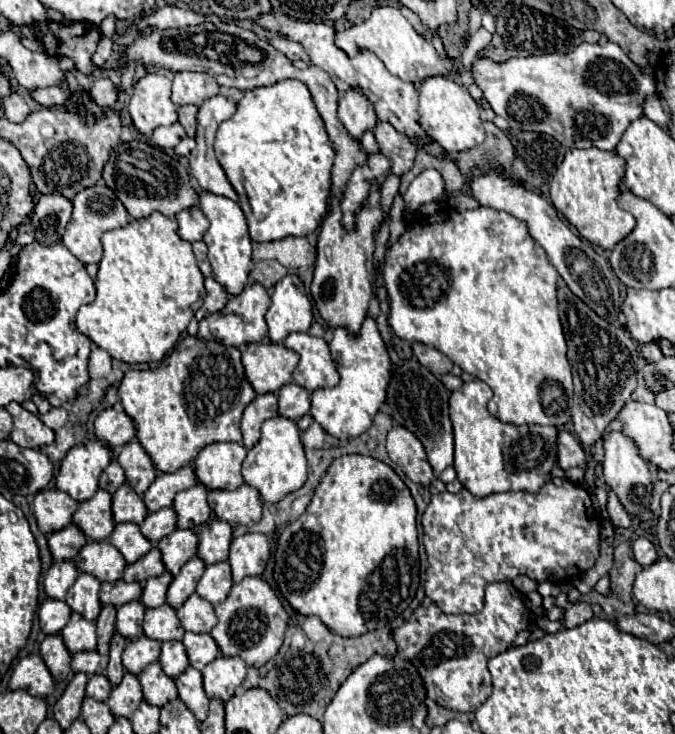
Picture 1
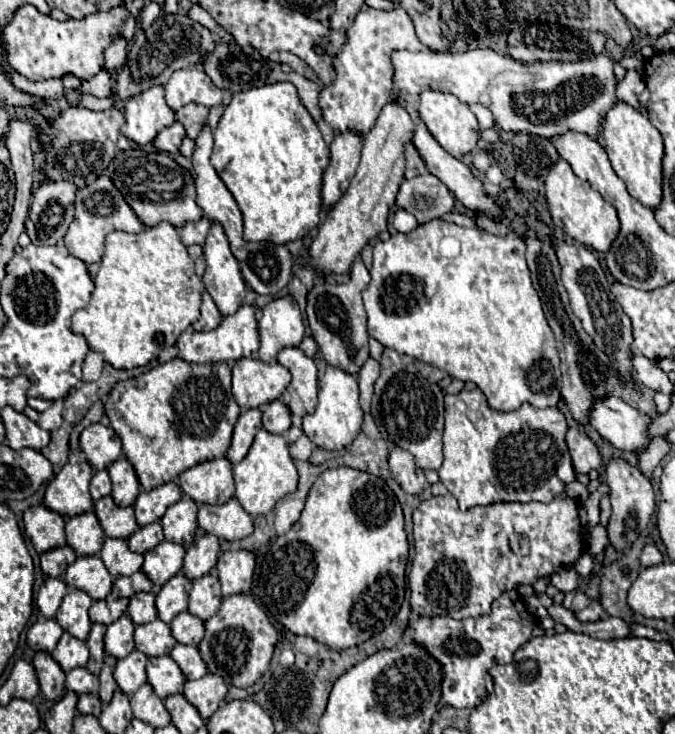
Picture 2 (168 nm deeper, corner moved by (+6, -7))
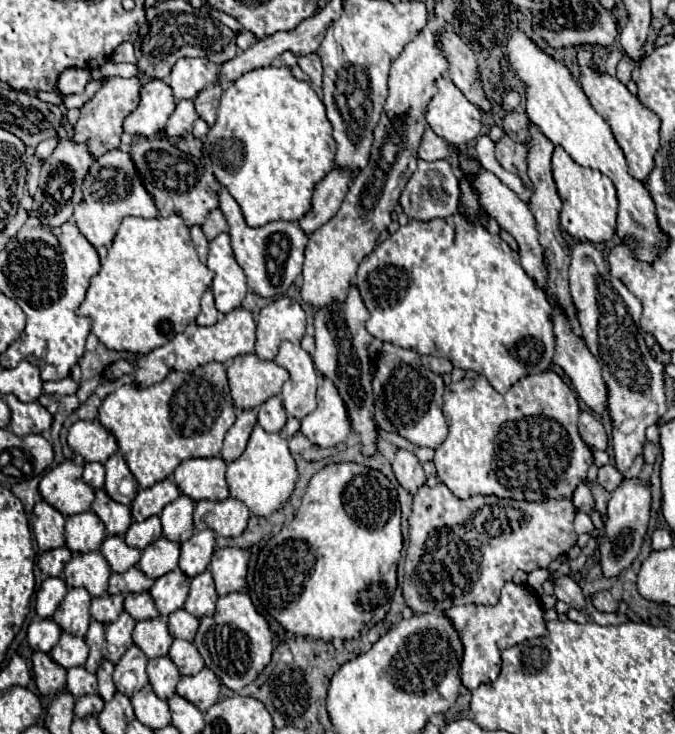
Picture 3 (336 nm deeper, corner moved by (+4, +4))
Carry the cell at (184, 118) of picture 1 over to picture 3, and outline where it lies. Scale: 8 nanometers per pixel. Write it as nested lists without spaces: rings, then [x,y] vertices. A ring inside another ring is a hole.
[[[213,84],[211,88],[201,90],[193,100],[199,118],[205,120],[209,126],[213,126],[217,120],[217,108],[219,108],[221,94],[223,94],[223,88],[219,84]]]

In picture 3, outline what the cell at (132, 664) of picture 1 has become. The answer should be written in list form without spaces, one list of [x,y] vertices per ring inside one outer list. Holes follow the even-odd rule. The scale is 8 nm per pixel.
[[[131,646],[131,648],[121,656],[121,660],[115,664],[113,682],[117,684],[117,688],[119,688],[121,692],[125,692],[125,688],[119,684],[119,680],[121,680],[121,676],[123,676],[125,672],[133,672],[133,674],[137,676],[137,686],[135,686],[133,692],[137,692],[139,688],[143,688],[143,686],[147,684],[145,666],[147,666],[147,656],[143,654],[143,650],[137,648],[137,646]]]

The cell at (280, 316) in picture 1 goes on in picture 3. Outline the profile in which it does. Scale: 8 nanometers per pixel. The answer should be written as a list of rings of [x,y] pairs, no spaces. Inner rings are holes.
[[[279,296],[259,312],[255,354],[261,360],[273,360],[283,340],[299,344],[303,334],[305,312],[301,304],[289,296]]]

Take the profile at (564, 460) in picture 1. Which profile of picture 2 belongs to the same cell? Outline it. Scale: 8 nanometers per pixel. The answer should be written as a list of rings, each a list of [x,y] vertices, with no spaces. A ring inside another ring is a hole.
[[[575,425],[567,431],[567,447],[577,473],[591,473],[593,469],[599,469],[603,465],[603,457],[597,445],[585,435],[585,431]]]

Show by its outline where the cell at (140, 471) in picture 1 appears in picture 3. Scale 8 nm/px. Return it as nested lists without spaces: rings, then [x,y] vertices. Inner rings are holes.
[[[113,454],[107,462],[105,462],[105,470],[107,470],[107,478],[105,478],[105,492],[115,500],[115,502],[121,502],[121,504],[131,504],[137,490],[139,490],[139,484],[137,480],[133,478],[125,458],[121,454]],[[123,482],[131,482],[133,484],[133,492],[131,494],[121,494],[121,484]]]

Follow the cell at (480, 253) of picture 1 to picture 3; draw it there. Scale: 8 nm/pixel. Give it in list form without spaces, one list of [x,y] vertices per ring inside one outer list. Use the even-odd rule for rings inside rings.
[[[453,214],[449,218],[435,218],[429,222],[419,222],[419,220],[409,220],[405,226],[401,226],[397,232],[389,234],[389,238],[385,242],[381,242],[369,256],[365,256],[365,260],[359,264],[357,270],[357,288],[361,292],[361,298],[371,314],[371,318],[367,320],[367,330],[383,340],[383,342],[391,342],[391,344],[399,344],[401,348],[411,348],[419,354],[431,354],[431,356],[441,356],[447,358],[453,366],[461,368],[461,370],[475,370],[481,372],[483,368],[483,376],[489,380],[489,384],[505,394],[513,384],[517,384],[521,378],[529,376],[529,374],[543,374],[549,372],[553,366],[553,356],[555,356],[555,332],[553,332],[553,308],[547,300],[547,294],[543,292],[543,288],[539,288],[535,284],[535,280],[521,268],[519,264],[519,254],[513,252],[509,248],[509,244],[505,240],[501,240],[497,234],[487,232],[487,228],[479,222],[469,222],[463,214]]]

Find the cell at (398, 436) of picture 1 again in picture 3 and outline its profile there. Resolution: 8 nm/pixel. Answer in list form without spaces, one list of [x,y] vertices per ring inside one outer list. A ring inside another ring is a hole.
[[[397,450],[393,460],[393,472],[399,484],[411,494],[415,494],[425,484],[425,472],[421,468],[421,462],[409,450]]]

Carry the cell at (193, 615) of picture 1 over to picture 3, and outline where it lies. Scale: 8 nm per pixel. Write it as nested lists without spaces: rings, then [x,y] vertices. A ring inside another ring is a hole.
[[[175,610],[173,614],[169,614],[167,618],[169,622],[169,630],[175,638],[181,638],[181,640],[193,640],[195,634],[197,634],[197,628],[199,628],[199,618],[189,614],[187,610]]]

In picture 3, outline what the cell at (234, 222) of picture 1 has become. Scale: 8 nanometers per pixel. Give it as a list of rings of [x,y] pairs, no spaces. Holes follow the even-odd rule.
[[[225,232],[209,242],[207,266],[215,272],[211,290],[215,294],[217,310],[221,314],[227,314],[239,308],[247,294],[247,280],[241,266],[235,262],[231,242]]]

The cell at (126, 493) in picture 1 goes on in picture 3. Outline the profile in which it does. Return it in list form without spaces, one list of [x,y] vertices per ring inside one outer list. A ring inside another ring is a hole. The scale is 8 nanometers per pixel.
[[[95,490],[95,500],[93,500],[91,510],[103,520],[107,532],[115,534],[115,536],[125,536],[125,532],[133,520],[131,508],[111,500],[105,490]]]

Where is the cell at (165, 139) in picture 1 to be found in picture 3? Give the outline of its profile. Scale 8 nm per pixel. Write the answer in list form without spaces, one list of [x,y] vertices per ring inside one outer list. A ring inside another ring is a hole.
[[[181,100],[177,104],[177,110],[171,114],[171,118],[167,120],[165,126],[165,134],[167,136],[179,136],[185,138],[187,134],[191,134],[193,122],[197,120],[197,112],[193,108],[193,100]]]

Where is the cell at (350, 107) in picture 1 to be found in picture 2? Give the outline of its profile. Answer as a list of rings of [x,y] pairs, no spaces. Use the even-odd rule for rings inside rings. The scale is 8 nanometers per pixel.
[[[341,133],[331,143],[331,163],[323,175],[323,205],[333,209],[341,195],[347,191],[351,177],[355,175],[359,155],[363,147],[363,137],[357,133]]]

